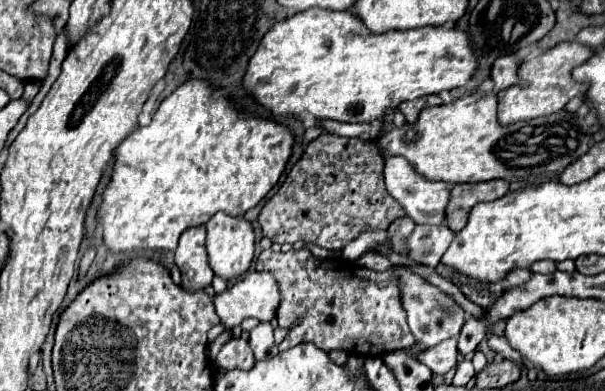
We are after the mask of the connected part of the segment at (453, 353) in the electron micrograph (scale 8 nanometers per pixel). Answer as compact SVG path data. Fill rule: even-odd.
M450 337L430 349L420 351L418 355L414 355L416 361L424 363L432 373L436 375L444 375L448 373L452 367L456 367L456 357L458 357L458 349L456 349L456 337Z

